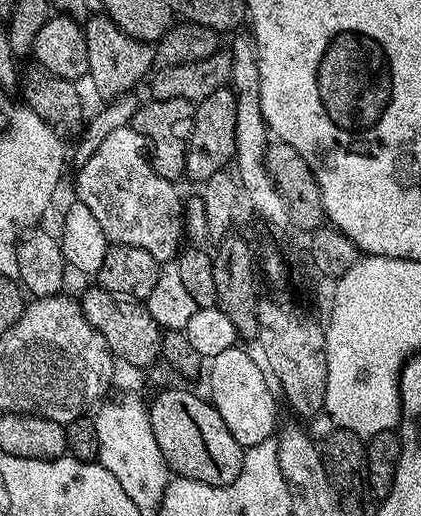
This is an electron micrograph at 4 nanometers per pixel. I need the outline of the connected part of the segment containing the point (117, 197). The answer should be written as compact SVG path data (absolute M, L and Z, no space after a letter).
M133 125L116 128L104 139L104 144L92 152L87 162L81 163L78 169L77 201L82 202L92 211L92 216L100 220L100 228L104 228L107 239L119 246L144 248L148 256L155 258L160 264L165 264L179 253L184 239L184 198L178 195L178 190L171 179L160 176L154 170L154 163L148 157L148 146L141 134Z

